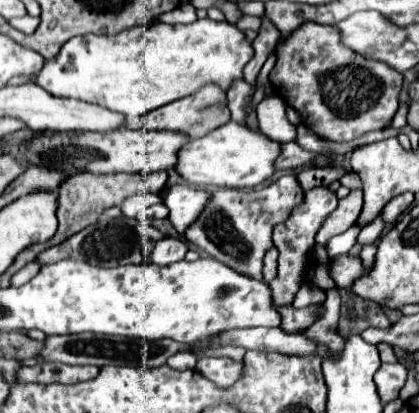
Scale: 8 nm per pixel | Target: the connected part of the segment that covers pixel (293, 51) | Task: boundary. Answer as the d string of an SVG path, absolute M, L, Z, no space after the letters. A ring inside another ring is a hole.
M303 23L277 47L277 63L269 73L269 83L315 135L327 141L353 141L391 123L399 107L397 97L403 75L381 61L369 61L347 49L337 29L319 23ZM355 107L369 109L355 115Z

